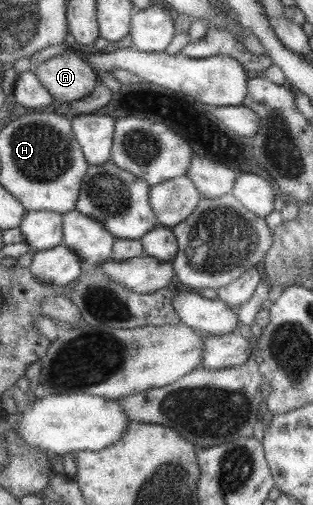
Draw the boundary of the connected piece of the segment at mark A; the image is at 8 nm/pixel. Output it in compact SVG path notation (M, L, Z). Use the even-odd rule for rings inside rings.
M61 53L33 68L39 83L61 103L81 99L95 89L95 74L79 55Z

